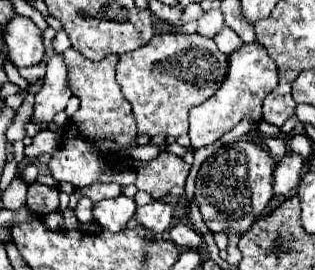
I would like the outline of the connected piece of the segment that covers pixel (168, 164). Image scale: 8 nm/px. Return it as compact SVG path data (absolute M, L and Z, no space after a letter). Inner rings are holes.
M163 151L151 161L139 161L135 171L137 171L135 187L147 191L153 199L161 199L173 187L185 185L189 165L181 157Z

